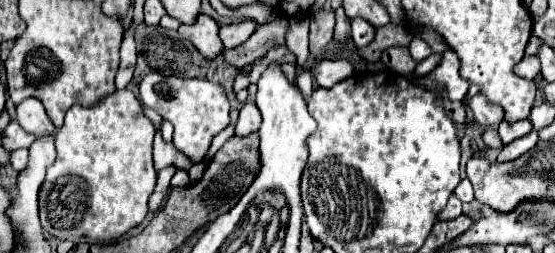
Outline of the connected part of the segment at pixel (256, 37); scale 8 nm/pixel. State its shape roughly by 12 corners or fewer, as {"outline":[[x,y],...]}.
{"outline":[[277,17],[237,49],[225,51],[233,67],[285,45],[289,19]]}

